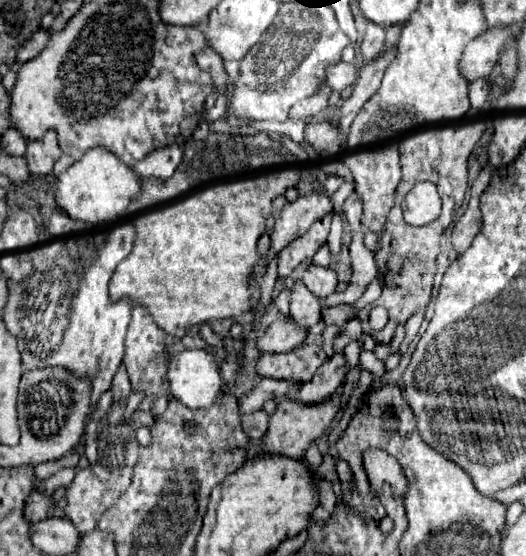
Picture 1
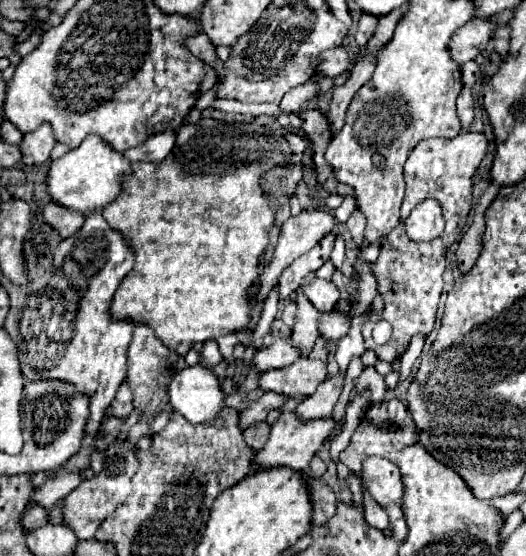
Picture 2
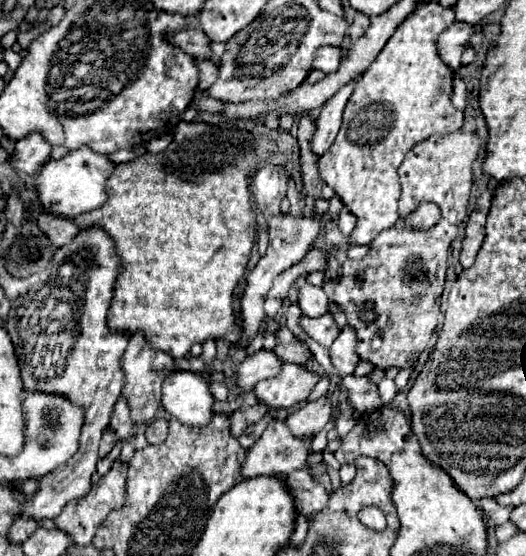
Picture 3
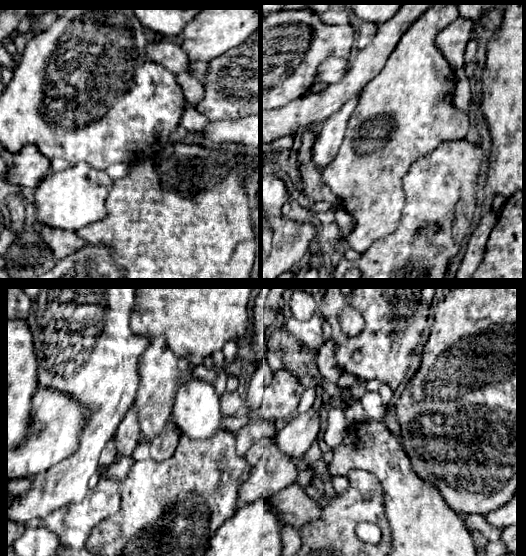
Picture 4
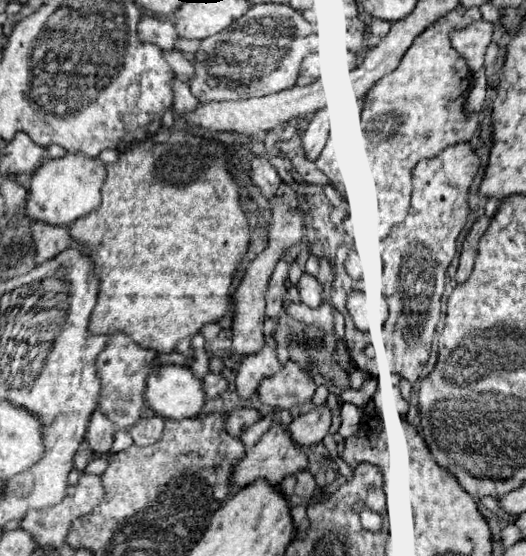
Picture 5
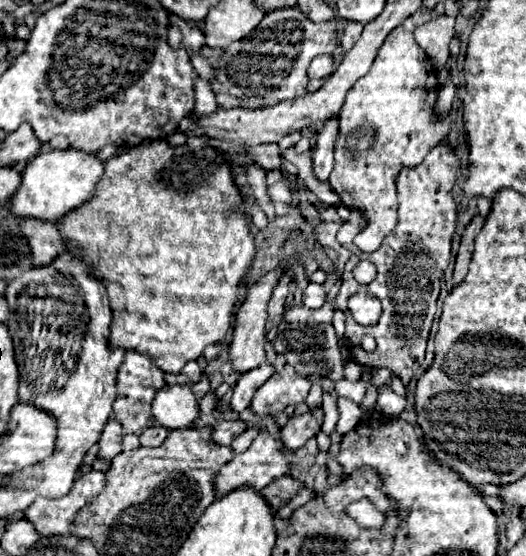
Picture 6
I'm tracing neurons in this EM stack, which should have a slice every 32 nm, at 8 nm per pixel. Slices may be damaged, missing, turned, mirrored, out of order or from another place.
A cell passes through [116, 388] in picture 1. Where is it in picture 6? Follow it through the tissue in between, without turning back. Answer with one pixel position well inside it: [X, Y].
[111, 439]

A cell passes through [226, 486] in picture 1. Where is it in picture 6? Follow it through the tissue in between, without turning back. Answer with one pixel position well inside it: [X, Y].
[236, 537]

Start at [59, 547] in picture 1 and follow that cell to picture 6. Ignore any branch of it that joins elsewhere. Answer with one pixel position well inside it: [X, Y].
[21, 537]

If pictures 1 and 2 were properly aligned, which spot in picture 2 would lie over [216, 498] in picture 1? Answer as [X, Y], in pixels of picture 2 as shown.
[218, 506]

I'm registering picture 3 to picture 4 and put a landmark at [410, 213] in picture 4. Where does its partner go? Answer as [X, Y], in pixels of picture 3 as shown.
[407, 203]

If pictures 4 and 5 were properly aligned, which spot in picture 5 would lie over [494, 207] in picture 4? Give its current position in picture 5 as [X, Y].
[488, 208]

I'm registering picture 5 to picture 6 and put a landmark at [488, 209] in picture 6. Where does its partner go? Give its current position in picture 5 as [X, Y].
[494, 213]

